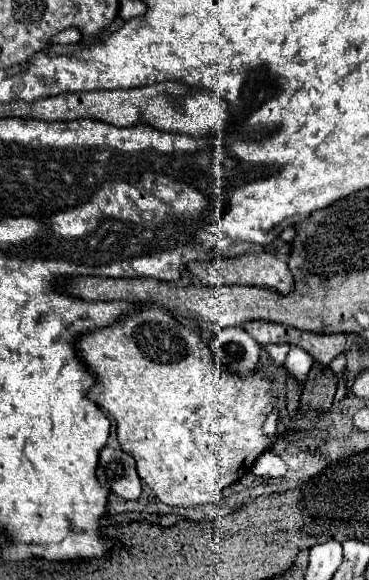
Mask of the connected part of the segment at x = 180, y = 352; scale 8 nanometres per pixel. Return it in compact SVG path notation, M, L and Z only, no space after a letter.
M150 307L150 309L144 309L136 315L128 315L126 319L122 319L118 325L112 325L110 329L100 329L100 331L94 331L94 333L86 333L84 339L78 341L78 351L80 351L80 357L86 361L86 365L90 367L92 373L96 373L98 377L98 385L92 387L90 391L90 399L94 399L100 407L104 407L104 410L110 417L116 419L118 423L118 429L116 429L116 435L118 435L118 443L120 447L130 453L136 461L136 469L138 469L138 475L140 479L144 479L144 483L154 491L154 495L166 503L166 505L198 505L198 503L212 503L216 501L222 491L240 481L256 463L256 459L274 447L274 443L280 439L272 439L272 437L266 437L264 431L262 431L262 425L268 417L268 413L276 407L278 403L278 393L276 393L276 381L272 381L272 377L268 377L268 373L260 367L256 369L254 373L250 375L240 375L240 373L230 373L230 371L224 371L216 361L214 361L214 353L210 351L210 343L204 341L200 337L200 333L196 329L190 329L190 327L184 327L182 323L178 323L166 309L162 307Z

